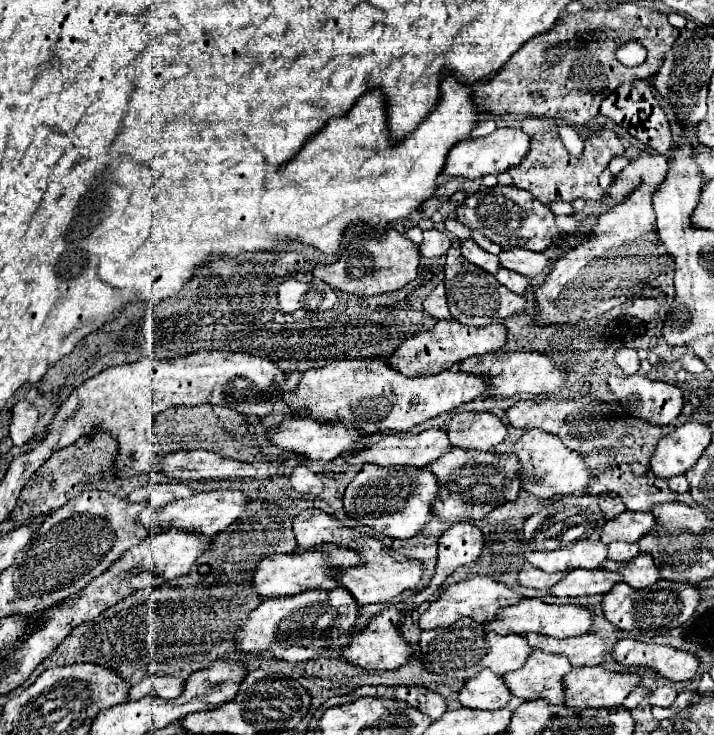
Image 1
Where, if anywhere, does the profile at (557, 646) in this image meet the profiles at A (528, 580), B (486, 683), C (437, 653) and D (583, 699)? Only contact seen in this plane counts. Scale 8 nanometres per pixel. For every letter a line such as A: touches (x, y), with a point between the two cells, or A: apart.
A: apart
B: apart
C: touches (529, 643)
D: touches (586, 665)

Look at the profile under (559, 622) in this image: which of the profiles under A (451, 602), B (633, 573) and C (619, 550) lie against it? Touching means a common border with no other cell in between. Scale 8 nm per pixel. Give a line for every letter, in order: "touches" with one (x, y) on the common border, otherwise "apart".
A: touches (502, 609)
B: apart
C: apart

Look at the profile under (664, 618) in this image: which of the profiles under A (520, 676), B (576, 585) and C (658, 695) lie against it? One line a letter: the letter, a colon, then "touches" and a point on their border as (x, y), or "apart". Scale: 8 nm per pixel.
A: apart
B: touches (611, 588)
C: apart

